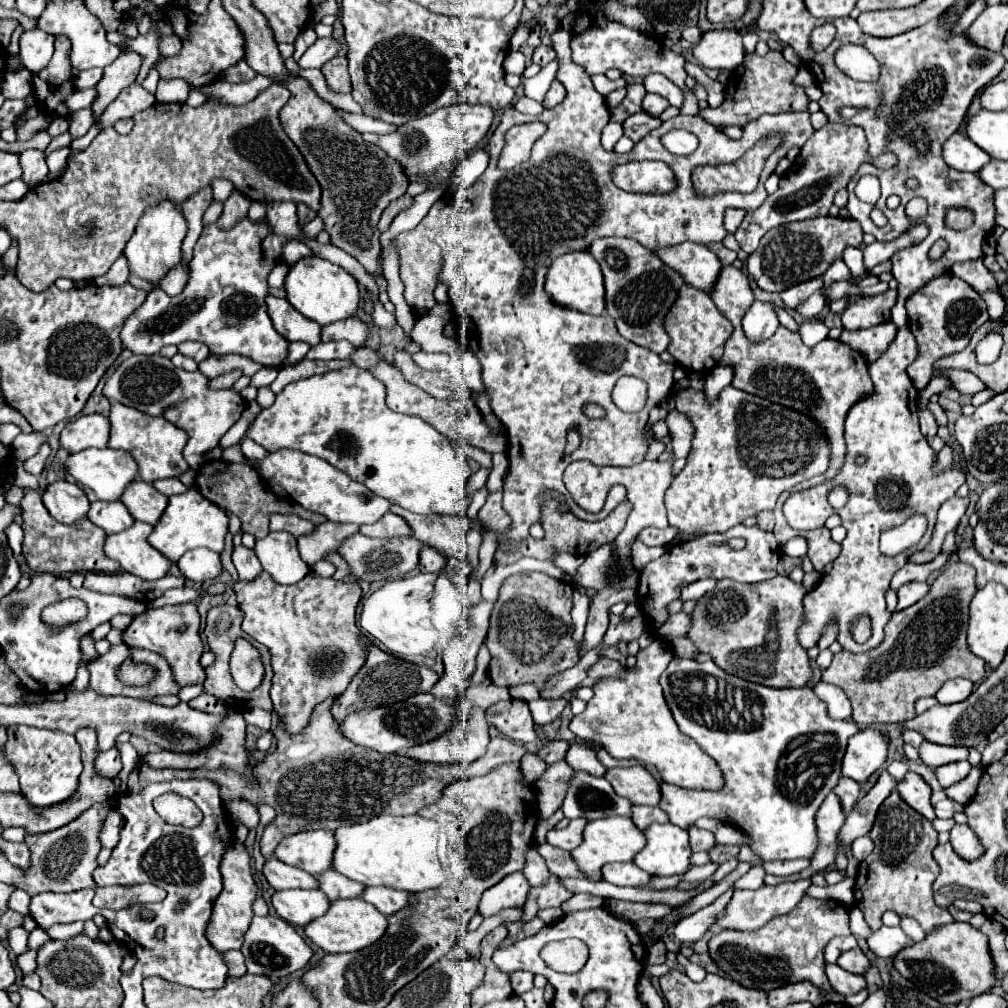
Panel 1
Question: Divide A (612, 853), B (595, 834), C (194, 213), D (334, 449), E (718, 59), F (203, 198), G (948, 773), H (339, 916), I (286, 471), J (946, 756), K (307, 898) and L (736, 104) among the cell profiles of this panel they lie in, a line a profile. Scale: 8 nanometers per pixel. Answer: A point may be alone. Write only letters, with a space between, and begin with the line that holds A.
A B
C F
D
E
G
H
I
J
K
L

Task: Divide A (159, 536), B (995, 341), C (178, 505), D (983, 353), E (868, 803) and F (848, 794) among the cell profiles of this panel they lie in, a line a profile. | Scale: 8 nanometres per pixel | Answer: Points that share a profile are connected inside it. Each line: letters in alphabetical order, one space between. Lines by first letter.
A C
B D
E
F

